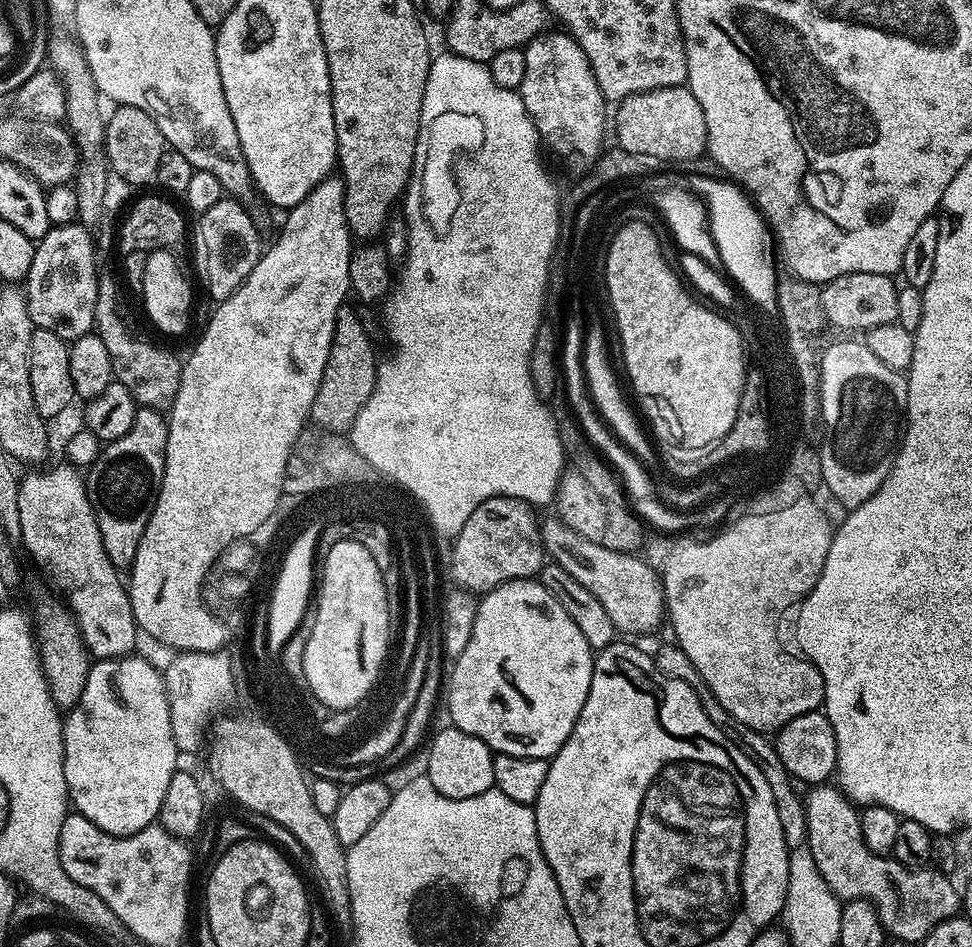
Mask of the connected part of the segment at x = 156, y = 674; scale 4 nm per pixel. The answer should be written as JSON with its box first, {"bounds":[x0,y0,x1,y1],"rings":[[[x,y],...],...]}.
{"bounds":[64,654,178,836],"rings":[[[137,654],[100,658],[88,669],[82,698],[71,705],[64,721],[64,773],[71,807],[103,832],[132,836],[159,817],[166,786],[177,772],[178,749],[170,724],[170,702],[161,669]]]}

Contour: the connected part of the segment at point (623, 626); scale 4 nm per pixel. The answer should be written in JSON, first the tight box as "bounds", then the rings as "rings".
{"bounds":[540,518,665,634],"rings":[[[559,518],[540,524],[540,537],[547,559],[562,566],[576,582],[585,586],[606,607],[606,614],[619,633],[640,634],[656,627],[665,617],[663,587],[659,575],[633,553],[610,550],[600,546]]]}

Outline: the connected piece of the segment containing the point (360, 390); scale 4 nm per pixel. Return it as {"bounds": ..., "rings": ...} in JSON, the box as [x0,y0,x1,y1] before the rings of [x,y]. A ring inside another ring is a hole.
{"bounds":[312,306,377,432],"rings":[[[345,306],[338,310],[334,322],[334,338],[330,346],[330,358],[326,358],[326,370],[318,386],[318,394],[312,403],[313,421],[317,420],[321,429],[338,432],[351,429],[358,410],[366,406],[370,394],[376,385],[377,345],[366,334],[365,328],[358,320],[355,307]]]}

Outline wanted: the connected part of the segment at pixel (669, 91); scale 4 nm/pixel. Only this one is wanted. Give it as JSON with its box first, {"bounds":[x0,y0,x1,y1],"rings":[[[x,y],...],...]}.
{"bounds":[616,86,708,160],"rings":[[[687,86],[650,90],[619,101],[616,112],[616,140],[630,154],[652,160],[699,160],[708,146],[706,118],[698,98]]]}

